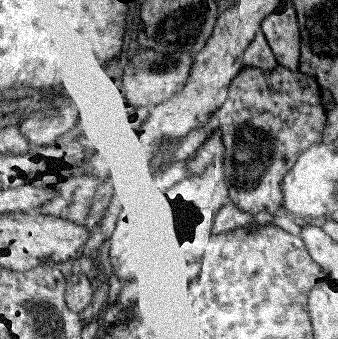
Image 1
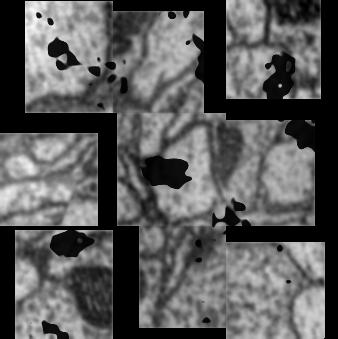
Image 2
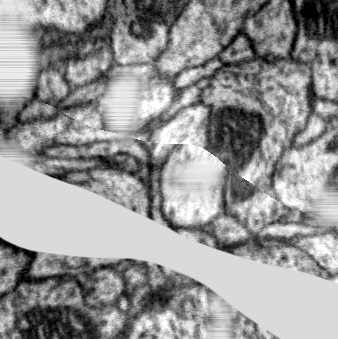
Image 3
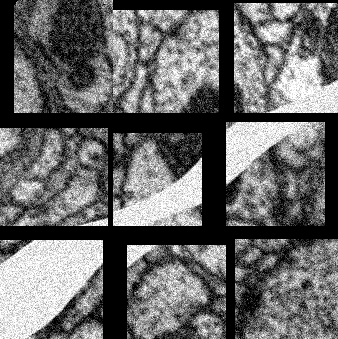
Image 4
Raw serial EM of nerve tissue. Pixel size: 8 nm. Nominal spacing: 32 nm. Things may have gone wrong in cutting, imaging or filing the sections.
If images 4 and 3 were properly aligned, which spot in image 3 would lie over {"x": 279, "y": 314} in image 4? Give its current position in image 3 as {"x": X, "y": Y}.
{"x": 175, "y": 322}

